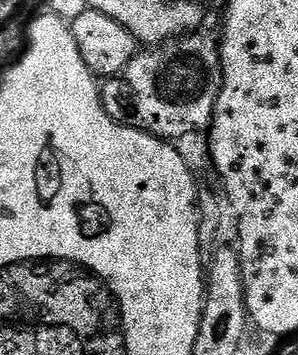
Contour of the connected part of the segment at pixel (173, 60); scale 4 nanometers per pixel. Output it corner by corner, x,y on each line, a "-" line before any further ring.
204,33
177,35
174,39
155,44
151,49
137,50
122,77
108,77
103,80
100,100
105,113
114,121
124,123
127,127
133,127
139,131
145,131
165,141
184,139
195,131
203,132
210,127
214,105
222,83
222,65
217,40
207,39
206,36
200,34

